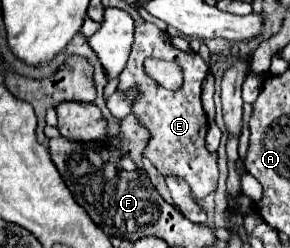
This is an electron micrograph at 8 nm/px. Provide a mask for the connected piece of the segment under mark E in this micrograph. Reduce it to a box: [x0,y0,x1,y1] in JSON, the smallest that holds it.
[120,22,218,200]

